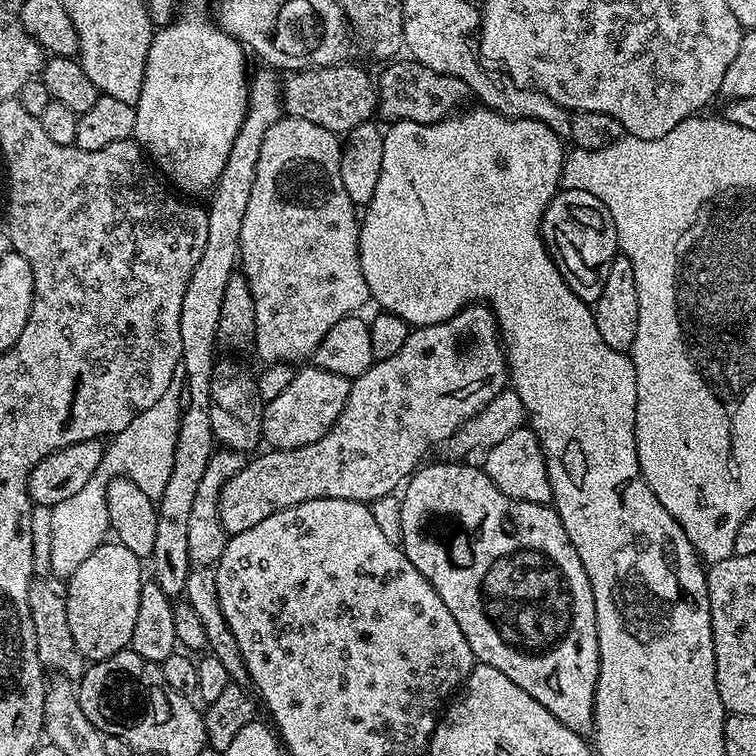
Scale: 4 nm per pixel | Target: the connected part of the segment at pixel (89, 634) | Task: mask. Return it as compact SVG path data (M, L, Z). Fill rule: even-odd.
M105 542L98 546L98 550L94 550L94 554L90 554L90 558L86 558L86 562L82 562L82 566L78 566L78 570L74 570L74 574L67 577L66 599L68 601L68 621L70 622L70 634L74 634L74 646L78 646L78 650L84 655L85 661L95 662L110 658L116 652L125 651L131 645L132 635L134 634L134 621L138 619L138 594L142 583L142 575L140 576L141 557L135 556L131 550L126 550L126 546L122 546L118 542Z

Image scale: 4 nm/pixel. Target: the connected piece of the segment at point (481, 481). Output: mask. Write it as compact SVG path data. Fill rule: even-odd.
M431 462L425 463L423 466L417 468L416 471L408 477L402 488L400 505L402 506L402 534L400 535L399 543L403 547L406 558L410 558L410 562L422 574L422 578L426 578L426 582L430 582L430 586L434 586L434 590L438 594L438 598L442 598L446 610L450 610L450 614L454 614L454 622L458 622L458 630L462 630L462 634L466 634L466 642L470 642L470 650L472 651L473 657L475 657L479 663L489 664L498 670L502 670L502 674L506 674L506 678L510 678L510 682L522 686L522 690L526 690L526 694L530 694L530 698L534 698L542 706L546 706L546 710L550 710L550 714L554 714L554 718L558 718L558 722L562 722L562 726L574 730L579 736L587 737L589 733L592 732L594 694L596 693L598 662L600 661L600 655L598 654L598 634L596 633L596 615L594 614L594 594L590 590L590 578L582 566L582 558L578 558L578 550L574 550L574 542L570 542L570 534L566 534L566 526L562 526L560 516L556 513L555 507L546 504L535 504L534 502L522 502L521 500L515 500L506 494L502 494L502 490L498 490L498 486L494 486L494 482L490 482L490 478L485 474L483 467L476 465L475 468L472 464L431 464Z

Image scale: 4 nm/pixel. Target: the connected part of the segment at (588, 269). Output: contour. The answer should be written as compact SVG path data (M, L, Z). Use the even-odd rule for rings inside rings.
M565 188L557 192L546 206L540 233L544 235L545 244L554 249L554 259L566 286L570 286L570 290L590 306L595 305L602 294L604 276L618 255L614 218L610 218L610 210L606 210L594 194L586 194L586 190Z

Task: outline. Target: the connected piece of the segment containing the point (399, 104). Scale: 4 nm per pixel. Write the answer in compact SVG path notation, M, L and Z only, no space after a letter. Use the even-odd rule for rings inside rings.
M411 58L403 59L392 62L397 64L389 63L389 68L381 74L380 80L378 76L375 81L379 119L388 120L387 122L409 120L419 124L433 124L453 115L457 111L456 103L459 100L469 99L466 82L450 74L438 74L438 70L430 70L430 66L422 66Z

